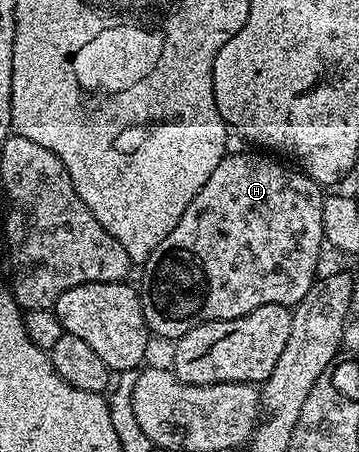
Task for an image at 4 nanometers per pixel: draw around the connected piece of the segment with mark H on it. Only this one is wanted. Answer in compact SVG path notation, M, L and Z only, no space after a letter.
M251 150L252 152L234 151L224 155L217 165L217 169L213 169L213 173L209 173L209 181L205 181L205 185L201 185L201 193L197 193L197 197L193 197L193 201L189 201L189 209L185 209L185 213L181 213L181 221L177 221L173 233L169 233L169 237L165 237L165 241L161 241L161 245L157 245L157 249L153 249L153 253L149 253L147 260L141 264L143 312L148 332L152 336L160 335L163 339L177 341L182 335L189 333L189 329L193 329L197 325L209 321L236 319L245 313L253 313L253 309L257 309L261 305L281 305L295 308L301 299L309 293L310 287L316 283L317 276L320 274L319 254L322 253L323 247L325 248L323 234L324 188L320 184L314 183L302 169L296 169L294 166L286 167L285 164L278 163L278 161L283 162L278 158L256 153L254 150Z

